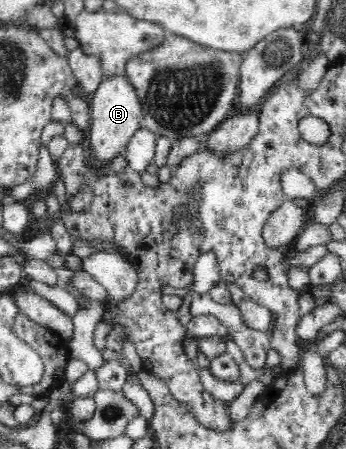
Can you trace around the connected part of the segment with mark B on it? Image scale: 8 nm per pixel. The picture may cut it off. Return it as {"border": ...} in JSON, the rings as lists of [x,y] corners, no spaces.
{"border":[[[109,74],[102,78],[95,90],[89,96],[90,125],[87,128],[87,137],[90,147],[92,163],[103,167],[111,163],[113,157],[123,155],[131,134],[142,125],[143,118],[140,100],[135,86],[124,74]]]}

